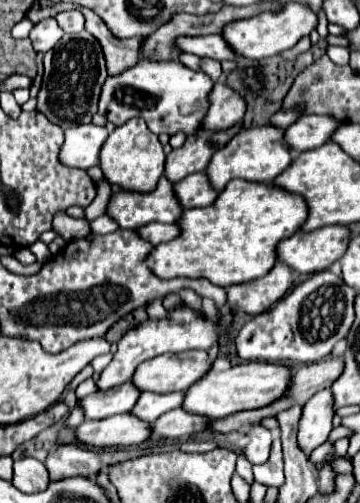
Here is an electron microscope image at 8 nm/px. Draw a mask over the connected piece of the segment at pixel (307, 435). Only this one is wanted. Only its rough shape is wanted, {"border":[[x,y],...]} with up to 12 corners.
{"border":[[321,390],[303,404],[297,444],[309,456],[327,442],[333,394]]}

